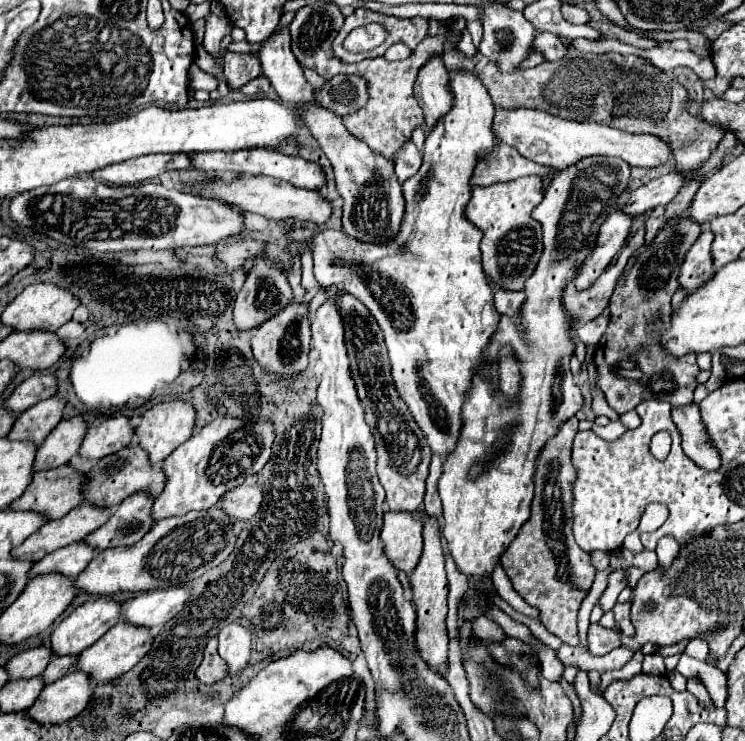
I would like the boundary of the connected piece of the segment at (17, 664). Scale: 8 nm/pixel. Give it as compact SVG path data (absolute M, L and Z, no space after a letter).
M38 646L24 650L16 654L8 664L6 670L10 672L10 678L32 678L36 674L42 674L48 666L50 658L54 656L52 646Z

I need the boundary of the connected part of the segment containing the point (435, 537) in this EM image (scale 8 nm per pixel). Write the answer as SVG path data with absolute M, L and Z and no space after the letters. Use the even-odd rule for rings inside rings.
M436 516L424 518L424 552L410 576L412 584L412 604L416 606L416 632L414 642L420 650L422 660L426 666L436 672L438 676L446 676L448 672L448 634L446 634L446 596L448 596L448 580L446 580L446 568L444 568L444 548L442 548L442 536L440 536L440 520Z

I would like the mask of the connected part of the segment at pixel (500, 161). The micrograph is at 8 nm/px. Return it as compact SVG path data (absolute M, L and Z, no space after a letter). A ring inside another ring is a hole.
M494 144L486 154L480 154L480 160L472 174L472 186L490 186L498 182L510 182L522 176L540 176L542 178L542 190L546 190L556 176L556 168L552 166L540 166L524 156L518 154L518 150L512 150L512 146Z

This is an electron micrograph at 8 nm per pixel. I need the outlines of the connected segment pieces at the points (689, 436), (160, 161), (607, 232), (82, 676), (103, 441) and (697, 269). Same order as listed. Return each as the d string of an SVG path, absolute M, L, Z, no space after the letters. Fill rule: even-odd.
M696 404L682 406L680 410L672 410L674 424L682 434L684 454L694 460L704 470L716 470L720 466L720 454L712 440L708 438L708 430L702 422L700 408Z
M146 154L140 158L132 158L128 162L112 164L102 170L94 170L90 176L94 180L114 184L114 186L130 186L152 180L170 170L190 168L188 154Z
M612 212L606 218L606 222L598 232L596 248L590 252L590 256L584 260L584 264L578 270L578 276L574 280L576 290L590 288L598 280L598 276L612 264L612 260L618 256L618 252L626 242L630 226L632 226L632 218L628 218L626 214Z
M72 670L54 684L48 684L38 702L28 708L28 714L40 724L60 724L76 718L90 704L92 696L90 674Z
M118 414L104 420L98 426L90 426L88 434L80 446L80 456L88 460L100 460L130 446L134 438L134 426L130 418Z
M704 230L698 236L698 240L694 242L694 246L688 250L688 254L680 266L678 282L688 294L692 290L696 290L696 286L708 282L708 278L712 278L712 274L714 274L710 246L712 246L712 232Z

